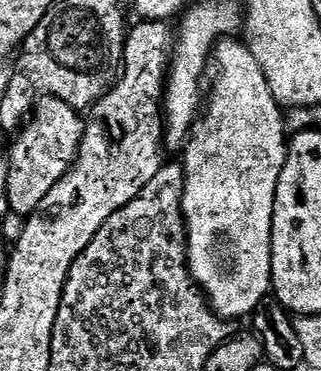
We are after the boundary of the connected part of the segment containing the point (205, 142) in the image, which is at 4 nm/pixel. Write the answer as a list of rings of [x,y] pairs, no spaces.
[[[228,36],[217,43],[213,51],[213,74],[215,79],[210,79],[209,94],[206,99],[205,109],[200,113],[199,120],[191,130],[186,146],[181,151],[181,165],[185,186],[183,188],[183,219],[187,225],[187,269],[191,272],[196,286],[203,291],[212,310],[221,318],[236,320],[246,319],[255,313],[262,302],[271,294],[271,233],[273,232],[273,204],[277,192],[277,180],[281,176],[281,168],[285,168],[289,135],[283,130],[284,111],[278,100],[269,92],[269,80],[265,80],[265,72],[261,72],[261,64],[253,56],[246,41],[236,40]]]

